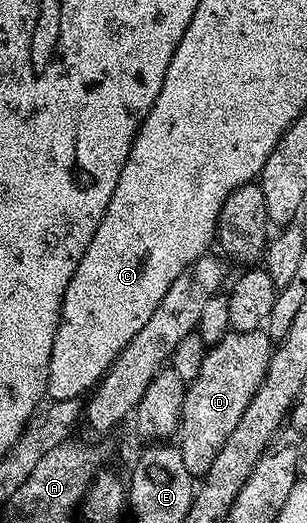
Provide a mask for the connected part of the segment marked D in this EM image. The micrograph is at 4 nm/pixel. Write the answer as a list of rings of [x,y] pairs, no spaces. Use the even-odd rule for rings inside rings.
[[[261,329],[246,333],[230,331],[223,339],[219,339],[219,343],[206,348],[199,375],[188,382],[185,390],[179,430],[183,467],[187,467],[193,478],[205,476],[211,463],[215,463],[215,455],[219,455],[219,447],[227,443],[227,435],[235,431],[243,411],[247,411],[247,403],[251,403],[255,391],[259,391],[259,383],[263,383],[263,375],[274,348],[268,332]]]

